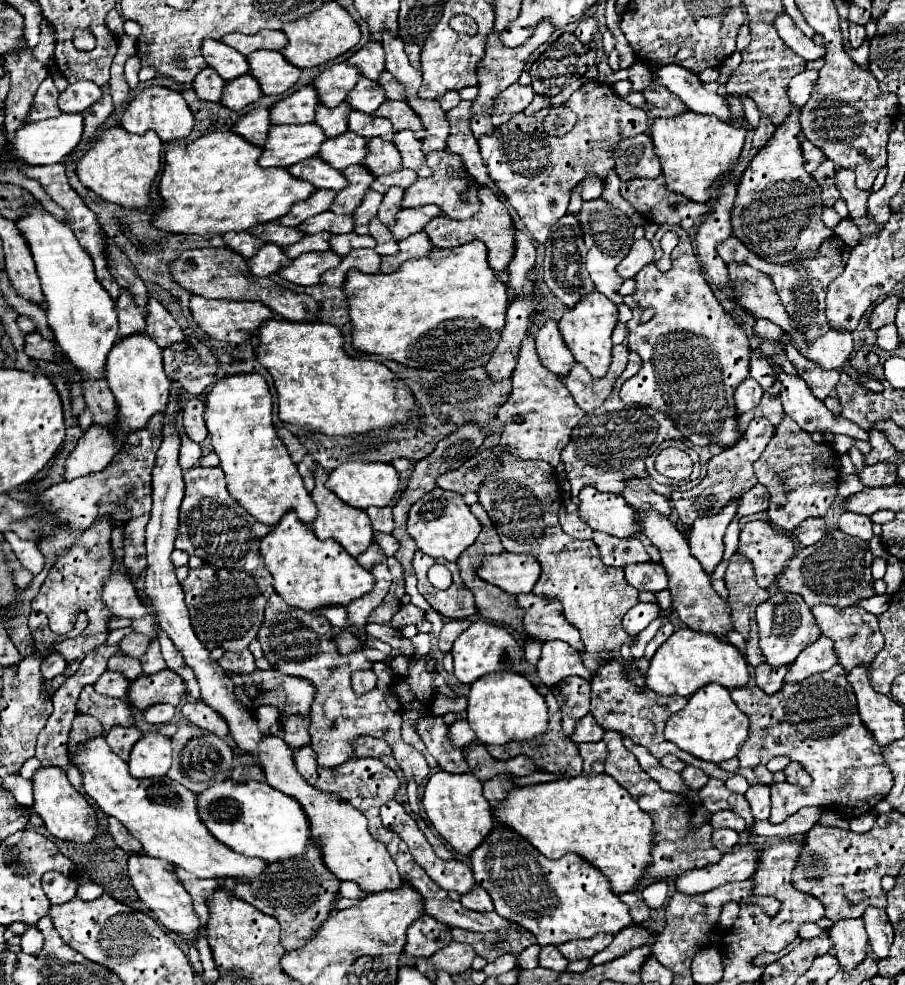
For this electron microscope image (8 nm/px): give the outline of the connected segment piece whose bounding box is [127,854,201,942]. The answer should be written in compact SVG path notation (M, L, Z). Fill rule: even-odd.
M129 854L129 860L127 860L127 870L129 870L129 878L131 878L131 884L133 888L137 890L141 902L155 912L157 920L177 932L181 938L185 940L191 940L195 942L195 932L197 928L201 926L199 924L199 918L195 916L193 912L193 904L191 904L191 896L185 892L177 872L175 872L175 866L171 866L171 862L163 862L159 858L153 858L153 856L147 856L147 854Z

